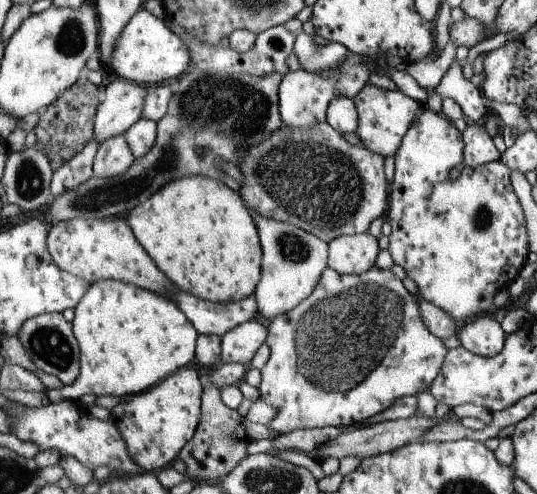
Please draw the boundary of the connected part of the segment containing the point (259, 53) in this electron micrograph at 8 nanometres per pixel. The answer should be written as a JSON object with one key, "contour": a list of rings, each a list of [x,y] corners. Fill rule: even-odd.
{"contour":[[[289,19],[283,24],[268,28],[260,32],[254,40],[253,46],[244,53],[235,52],[231,47],[221,48],[217,45],[206,45],[200,43],[194,37],[191,37],[184,31],[178,24],[169,20],[170,30],[173,31],[177,37],[187,46],[190,52],[190,62],[192,66],[199,67],[205,72],[218,72],[225,75],[249,75],[249,76],[263,76],[270,75],[271,73],[279,73],[282,76],[289,72],[286,66],[286,58],[292,52],[292,44],[295,37],[302,31],[301,22],[296,19]]]}

